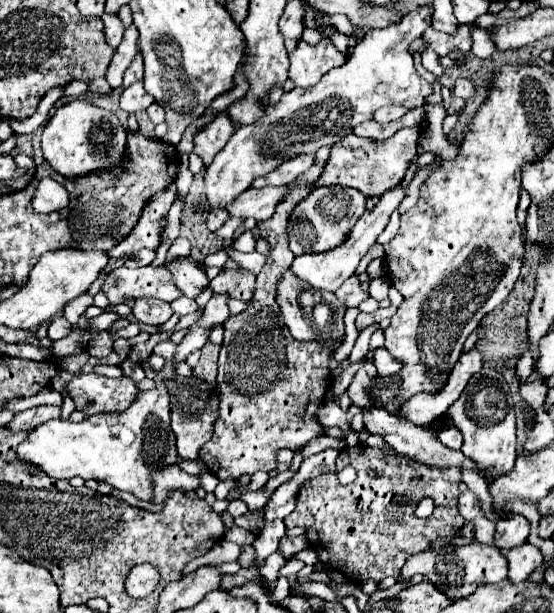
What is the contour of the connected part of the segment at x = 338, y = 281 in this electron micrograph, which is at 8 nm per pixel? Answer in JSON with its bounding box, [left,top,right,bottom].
[292,186,404,292]

